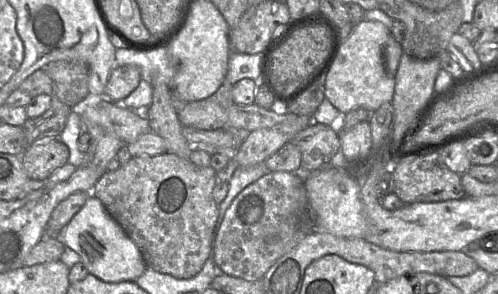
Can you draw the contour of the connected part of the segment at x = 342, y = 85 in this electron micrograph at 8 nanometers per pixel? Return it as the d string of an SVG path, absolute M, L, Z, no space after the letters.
M360 20L352 34L342 41L339 52L326 74L325 98L342 114L364 108L377 110L381 105L392 102L395 77L390 75L384 63L384 47L389 38L389 28L376 20Z

